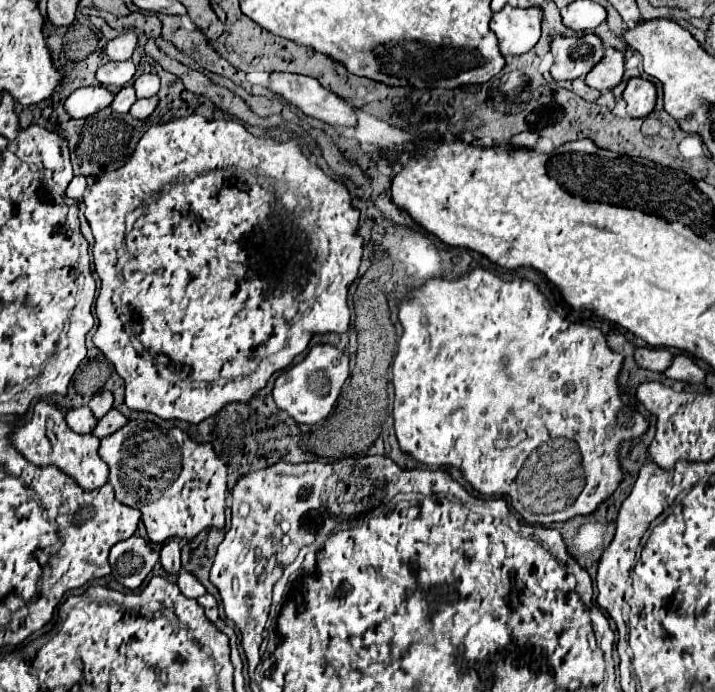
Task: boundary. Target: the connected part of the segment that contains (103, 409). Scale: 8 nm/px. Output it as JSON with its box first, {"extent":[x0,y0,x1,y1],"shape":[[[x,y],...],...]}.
{"extent":[88,390,112,418],"shape":[[[102,390],[102,392],[98,392],[90,402],[88,402],[88,408],[92,410],[92,414],[96,416],[96,418],[102,418],[110,408],[112,408],[112,392],[108,392],[108,390]]]}

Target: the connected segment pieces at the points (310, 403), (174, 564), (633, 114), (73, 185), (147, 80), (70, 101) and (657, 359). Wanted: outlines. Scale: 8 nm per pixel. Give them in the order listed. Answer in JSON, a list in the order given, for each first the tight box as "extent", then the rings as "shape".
[{"extent":[272,344,348,424],"shape":[[[316,344],[310,348],[310,352],[300,364],[292,366],[290,370],[282,372],[276,378],[272,388],[272,398],[276,406],[288,412],[296,422],[316,424],[330,414],[346,378],[348,378],[348,356],[340,352],[336,346]]]},{"extent":[160,540,180,574],"shape":[[[176,540],[164,544],[160,552],[160,564],[166,570],[166,574],[178,574],[180,572],[180,546]]]},{"extent":[622,78,656,118],"shape":[[[632,78],[622,94],[630,118],[646,118],[656,104],[656,86],[644,78]]]},{"extent":[66,176,86,200],"shape":[[[74,176],[74,178],[72,178],[72,182],[68,184],[66,194],[68,194],[70,198],[78,200],[78,198],[82,198],[84,190],[86,190],[86,178],[84,178],[84,176]]]},{"extent":[134,74,160,98],"shape":[[[142,74],[142,76],[136,78],[134,88],[136,88],[138,98],[152,98],[152,96],[158,94],[160,78],[156,74]]]},{"extent":[64,86,114,118],"shape":[[[104,86],[78,88],[66,98],[64,110],[68,112],[70,118],[88,118],[88,116],[96,114],[98,110],[110,106],[112,100],[114,100],[114,96]]]},{"extent":[634,346,672,372],"shape":[[[644,346],[644,348],[634,350],[634,360],[640,368],[654,370],[654,372],[664,372],[672,362],[672,354],[666,348]]]}]

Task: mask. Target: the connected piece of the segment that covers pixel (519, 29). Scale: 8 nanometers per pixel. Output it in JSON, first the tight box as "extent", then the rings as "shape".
{"extent":[490,4,542,56],"shape":[[[506,4],[500,12],[492,16],[490,28],[498,36],[500,52],[504,56],[508,54],[518,56],[532,50],[534,44],[538,42],[540,22],[542,22],[540,6],[512,8]]]}

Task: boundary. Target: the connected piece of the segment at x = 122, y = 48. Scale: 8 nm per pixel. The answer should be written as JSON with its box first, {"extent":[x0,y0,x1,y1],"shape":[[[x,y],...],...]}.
{"extent":[106,30,138,60],"shape":[[[132,30],[124,32],[106,44],[106,54],[110,60],[130,60],[130,56],[136,48],[136,42],[138,42],[136,32],[132,32]]]}

